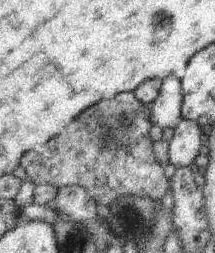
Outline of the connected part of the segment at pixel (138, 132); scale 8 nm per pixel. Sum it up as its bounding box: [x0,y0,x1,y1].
[20,92,171,207]

